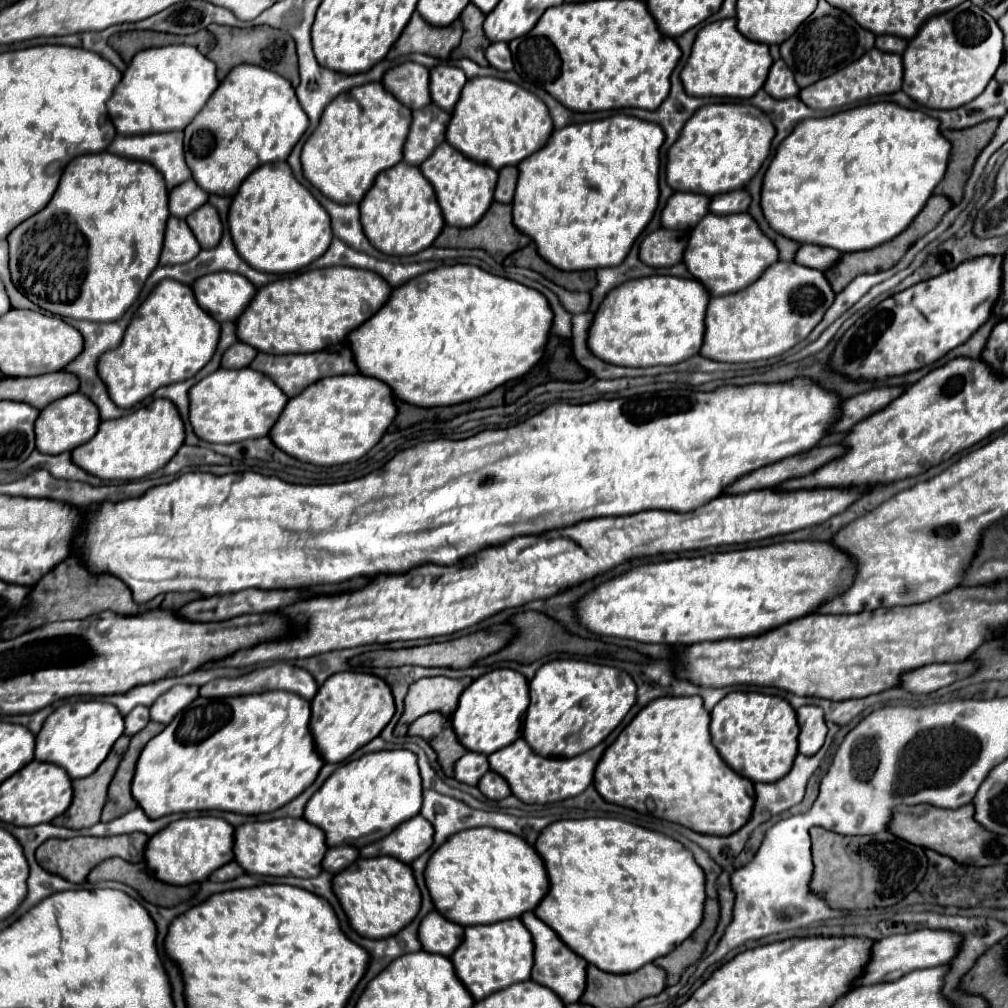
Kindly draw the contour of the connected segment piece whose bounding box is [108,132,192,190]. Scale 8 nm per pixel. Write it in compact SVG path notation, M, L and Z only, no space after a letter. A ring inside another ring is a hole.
M162 132L142 136L116 136L108 152L132 160L150 162L166 180L168 190L190 180L188 164L184 164L184 132Z

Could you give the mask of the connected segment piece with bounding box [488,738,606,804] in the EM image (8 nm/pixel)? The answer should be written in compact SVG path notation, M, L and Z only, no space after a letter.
M518 738L510 746L490 754L488 762L490 762L490 770L500 772L500 776L504 776L504 780L508 780L508 786L512 788L512 794L518 800L522 800L526 804L550 804L550 802L560 802L560 800L578 796L580 792L584 792L590 786L594 768L598 764L604 748L606 746L600 744L574 758L544 758L544 756L534 754L524 738Z

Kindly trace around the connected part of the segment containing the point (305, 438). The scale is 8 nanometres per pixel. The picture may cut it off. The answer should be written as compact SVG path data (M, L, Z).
M330 376L308 386L300 396L290 398L278 424L272 428L272 442L286 454L318 466L346 464L362 458L386 434L396 418L392 388L372 376Z

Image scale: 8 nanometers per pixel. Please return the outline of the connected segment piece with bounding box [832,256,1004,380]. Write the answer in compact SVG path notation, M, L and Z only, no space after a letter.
M1002 256L964 260L960 268L918 282L868 310L840 338L832 368L850 378L884 380L936 362L964 344L988 318L1002 292Z

